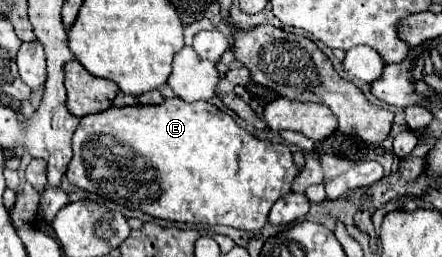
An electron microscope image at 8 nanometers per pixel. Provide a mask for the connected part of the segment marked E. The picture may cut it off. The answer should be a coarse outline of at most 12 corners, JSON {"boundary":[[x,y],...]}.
{"boundary":[[211,102],[83,116],[71,184],[257,232],[299,168]]}

